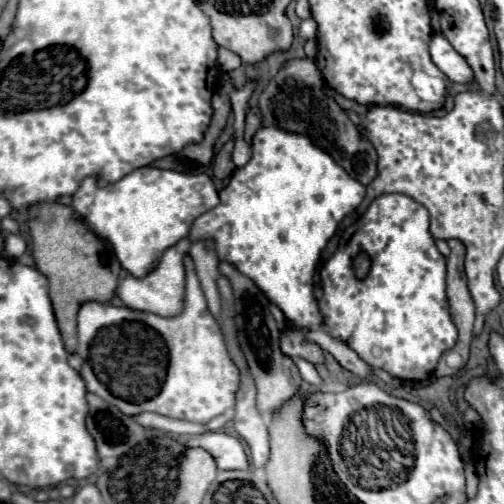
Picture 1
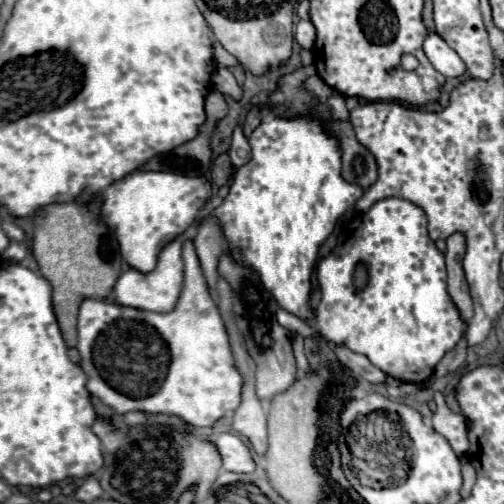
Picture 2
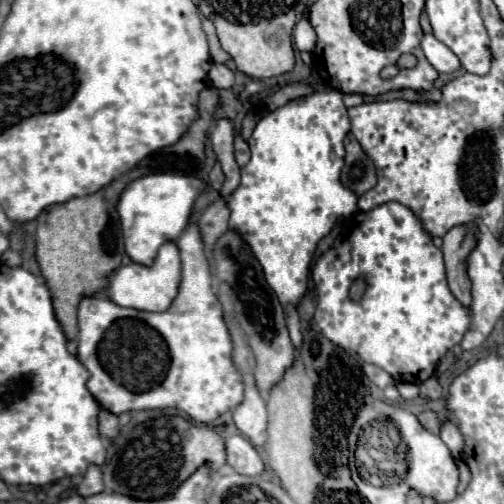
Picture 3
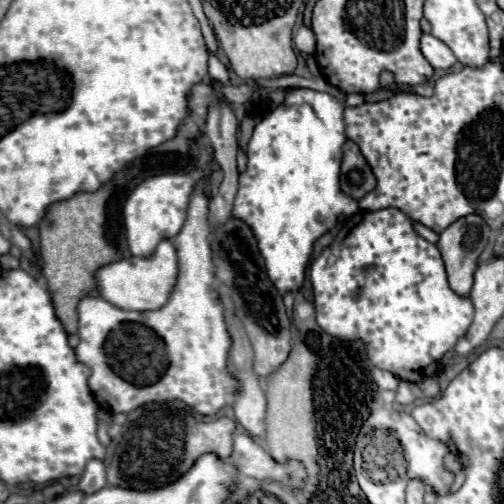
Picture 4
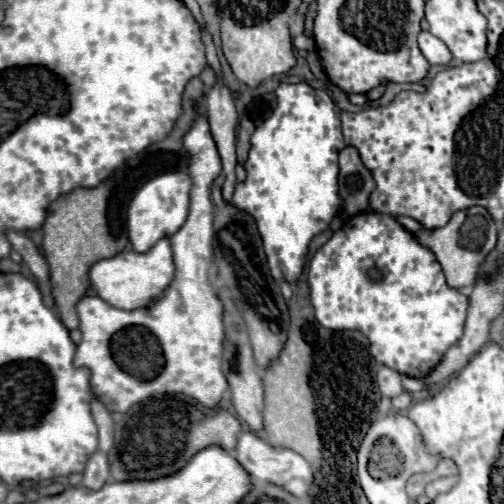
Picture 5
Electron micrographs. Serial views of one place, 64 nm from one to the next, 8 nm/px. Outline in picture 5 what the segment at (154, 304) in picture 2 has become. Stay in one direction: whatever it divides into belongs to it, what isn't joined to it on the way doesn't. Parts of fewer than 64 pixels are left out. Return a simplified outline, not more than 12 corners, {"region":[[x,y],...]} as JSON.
{"region":[[168,238],[90,268],[96,294],[122,310],[152,306],[174,278]]}

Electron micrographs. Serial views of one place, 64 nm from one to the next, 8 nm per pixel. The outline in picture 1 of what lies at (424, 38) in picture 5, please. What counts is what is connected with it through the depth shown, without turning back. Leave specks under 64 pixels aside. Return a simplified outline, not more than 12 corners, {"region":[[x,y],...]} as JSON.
{"region":[[436,34],[430,40],[434,64],[456,84],[474,82],[470,64]]}

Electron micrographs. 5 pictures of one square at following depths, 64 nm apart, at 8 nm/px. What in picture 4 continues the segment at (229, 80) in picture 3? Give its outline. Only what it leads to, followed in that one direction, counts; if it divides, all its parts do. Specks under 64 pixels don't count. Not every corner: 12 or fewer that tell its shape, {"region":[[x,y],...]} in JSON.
{"region":[[209,53],[210,80],[229,83],[228,68]]}

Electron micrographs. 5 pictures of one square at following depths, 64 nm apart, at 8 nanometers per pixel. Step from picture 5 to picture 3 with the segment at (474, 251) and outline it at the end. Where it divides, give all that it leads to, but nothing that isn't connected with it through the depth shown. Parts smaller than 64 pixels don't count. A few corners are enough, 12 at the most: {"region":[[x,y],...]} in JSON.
{"region":[[472,224],[452,228],[442,244],[450,292],[472,304],[466,258],[476,244]]}

